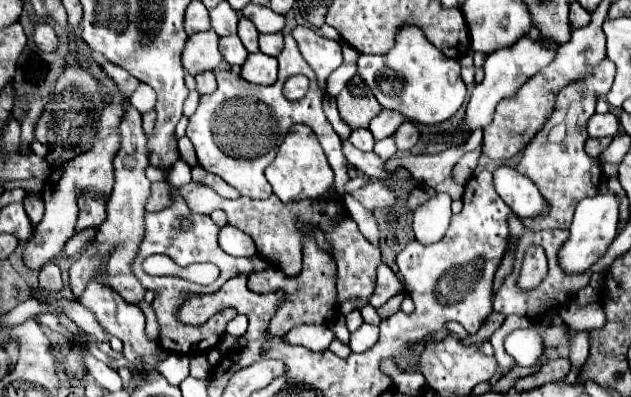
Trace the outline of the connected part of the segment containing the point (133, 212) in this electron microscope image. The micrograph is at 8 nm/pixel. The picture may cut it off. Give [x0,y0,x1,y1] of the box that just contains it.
[69,95,149,305]

